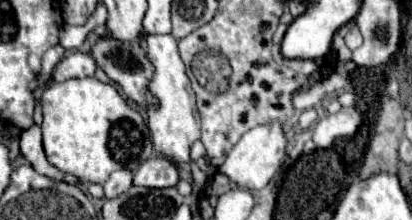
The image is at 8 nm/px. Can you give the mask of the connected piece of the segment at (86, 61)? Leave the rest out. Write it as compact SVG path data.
M81 51L67 53L53 69L53 81L67 81L67 77L91 77L97 65L93 58Z

